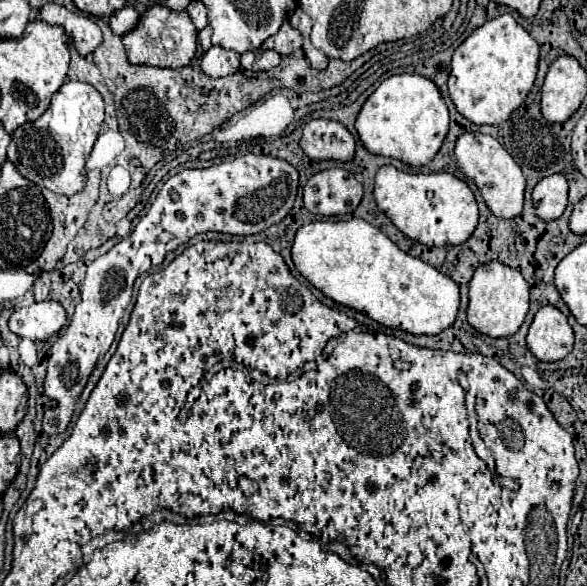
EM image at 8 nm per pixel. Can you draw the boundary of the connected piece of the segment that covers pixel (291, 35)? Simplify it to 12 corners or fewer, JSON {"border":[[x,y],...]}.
{"border":[[283,21],[261,47],[279,55],[301,49],[301,33]]}

